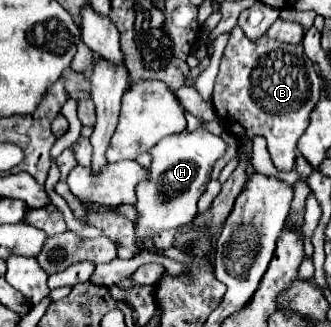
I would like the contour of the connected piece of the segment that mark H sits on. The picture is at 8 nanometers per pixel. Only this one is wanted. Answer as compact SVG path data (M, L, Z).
M199 126L197 130L189 132L183 130L179 134L173 134L169 138L163 138L149 150L151 154L151 166L149 178L145 182L137 184L137 224L135 234L137 242L149 240L153 234L165 230L165 228L179 228L189 224L197 214L197 200L205 192L209 174L213 170L213 164L225 154L227 144L221 136L215 136L205 126Z

